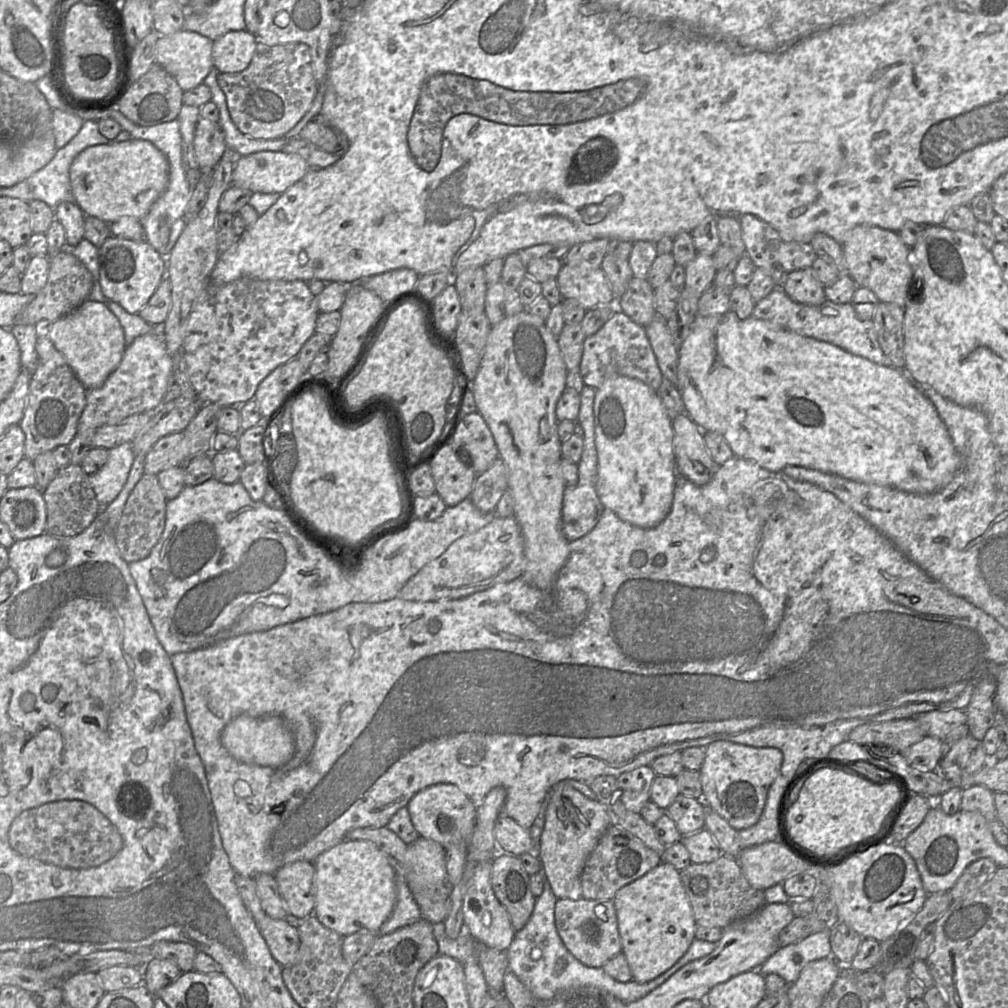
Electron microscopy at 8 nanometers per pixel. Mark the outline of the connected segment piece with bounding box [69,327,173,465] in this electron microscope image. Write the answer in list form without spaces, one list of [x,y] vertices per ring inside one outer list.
[[[161,327],[156,328],[158,332],[138,336],[125,348],[120,364],[101,387],[87,389],[86,405],[78,420],[75,437],[69,444],[71,464],[81,464],[92,448],[91,441],[98,428],[115,425],[134,414],[151,413],[162,404],[172,382],[173,363],[163,340]]]

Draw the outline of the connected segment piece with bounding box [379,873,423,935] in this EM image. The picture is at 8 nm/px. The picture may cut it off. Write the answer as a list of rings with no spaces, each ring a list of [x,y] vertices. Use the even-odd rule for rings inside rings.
[[[395,873],[395,883],[396,904],[389,919],[381,926],[379,935],[394,933],[400,928],[412,925],[423,919],[404,878]]]

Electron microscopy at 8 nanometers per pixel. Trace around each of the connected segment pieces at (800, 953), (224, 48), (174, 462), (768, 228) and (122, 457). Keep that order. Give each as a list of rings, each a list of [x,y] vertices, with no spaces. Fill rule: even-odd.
[[[822,931],[779,948],[760,966],[759,972],[764,976],[777,974],[792,985],[808,963],[828,957],[832,957],[829,931]]]
[[[247,30],[229,31],[213,41],[212,65],[218,73],[243,71],[255,52],[257,39]]]
[[[183,431],[169,434],[160,438],[145,455],[144,474],[157,475],[168,468],[183,466],[189,459]]]
[[[743,214],[738,217],[738,220],[745,244],[745,254],[751,258],[755,267],[763,269],[772,277],[777,288],[783,285],[790,272],[811,268],[813,261],[817,258],[810,243],[783,240],[775,228],[753,214]]]
[[[131,442],[122,443],[108,452],[105,465],[89,476],[90,485],[101,507],[107,506],[119,495],[135,457]]]

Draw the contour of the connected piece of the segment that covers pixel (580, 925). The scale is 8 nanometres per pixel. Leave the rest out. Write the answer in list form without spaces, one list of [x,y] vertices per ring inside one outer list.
[[[558,899],[555,904],[555,925],[568,951],[588,967],[602,967],[622,951],[613,900]]]

